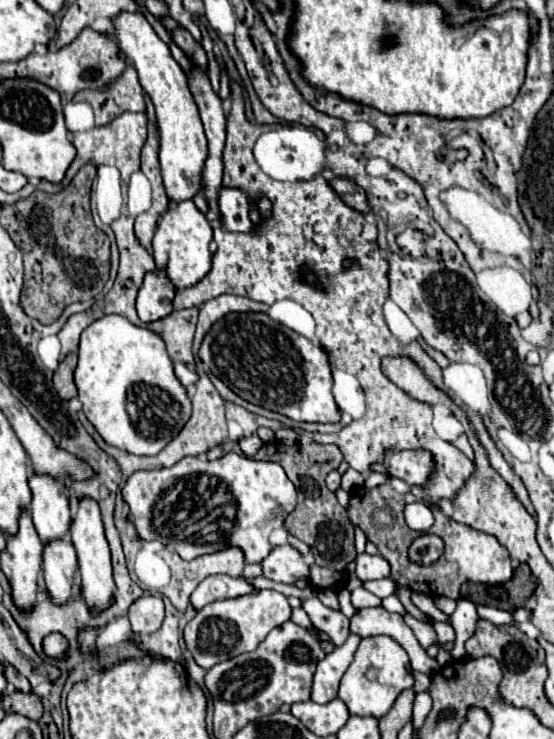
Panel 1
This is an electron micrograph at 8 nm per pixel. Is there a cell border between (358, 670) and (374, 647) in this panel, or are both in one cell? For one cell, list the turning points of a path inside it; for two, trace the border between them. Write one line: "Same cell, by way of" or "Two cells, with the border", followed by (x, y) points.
Same cell, by way of (363, 660)

